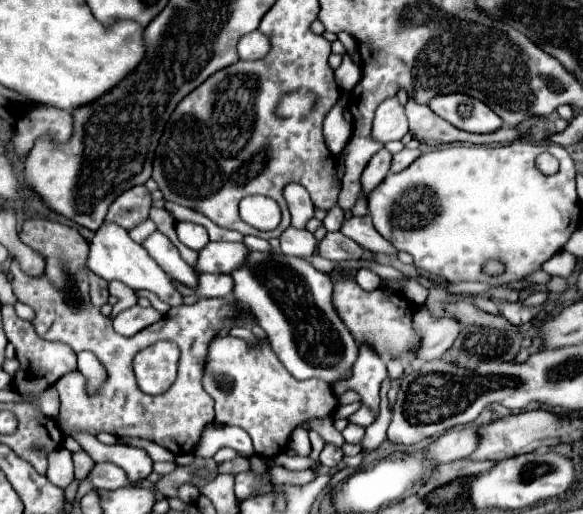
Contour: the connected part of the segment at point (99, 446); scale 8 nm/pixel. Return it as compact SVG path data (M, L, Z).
M76 434L74 438L92 456L94 462L114 462L116 466L122 466L122 470L126 472L126 476L132 484L142 482L152 472L152 460L140 448L132 448L132 446L124 446L124 444L106 446L102 442L98 442L96 438L90 438L88 434Z

